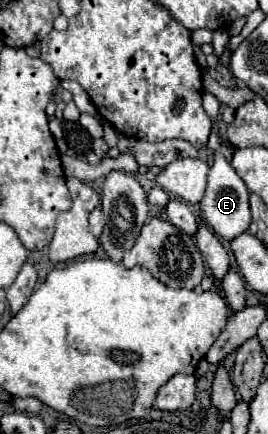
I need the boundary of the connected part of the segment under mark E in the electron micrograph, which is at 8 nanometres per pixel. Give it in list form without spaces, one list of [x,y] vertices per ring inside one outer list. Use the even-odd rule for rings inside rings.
[[[216,152],[216,160],[210,168],[210,174],[208,174],[208,188],[206,188],[206,194],[200,202],[200,208],[202,208],[202,218],[204,222],[222,238],[222,240],[234,240],[236,236],[240,236],[240,232],[246,232],[248,226],[250,226],[250,206],[248,206],[248,188],[246,184],[242,182],[242,178],[234,172],[234,168],[226,162],[226,158]]]

